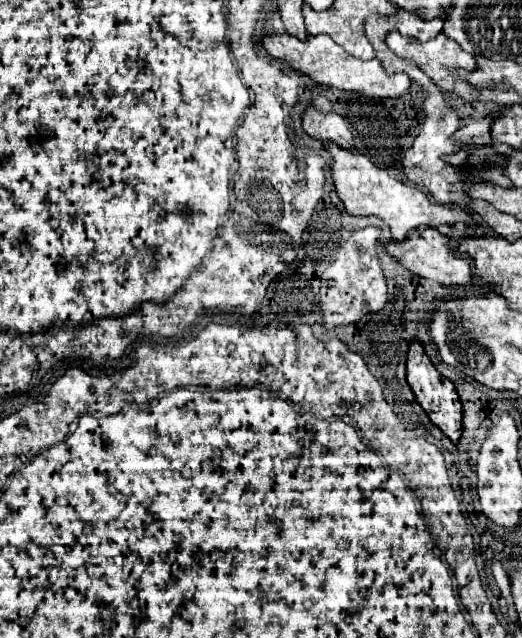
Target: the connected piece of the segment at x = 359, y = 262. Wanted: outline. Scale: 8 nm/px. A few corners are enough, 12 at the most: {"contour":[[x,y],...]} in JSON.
{"contour":[[358,229],[322,273],[326,331],[386,305],[380,229]]}

